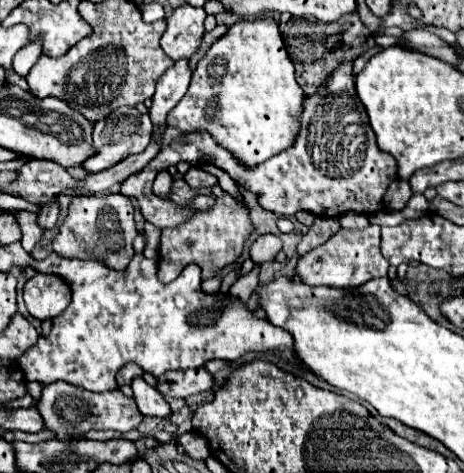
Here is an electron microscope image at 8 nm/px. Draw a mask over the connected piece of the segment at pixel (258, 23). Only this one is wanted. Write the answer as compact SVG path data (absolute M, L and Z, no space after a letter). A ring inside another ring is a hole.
M272 17L242 19L198 61L186 95L166 121L184 133L210 131L234 159L246 167L256 167L294 145L302 99L304 91L296 81L294 63L286 53L278 23Z

